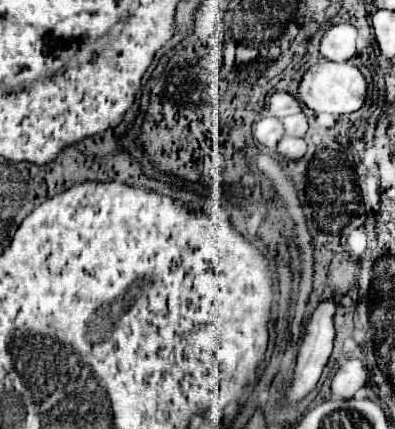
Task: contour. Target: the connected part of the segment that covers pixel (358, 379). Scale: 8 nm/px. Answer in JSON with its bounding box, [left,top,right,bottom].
[330,359,366,399]

